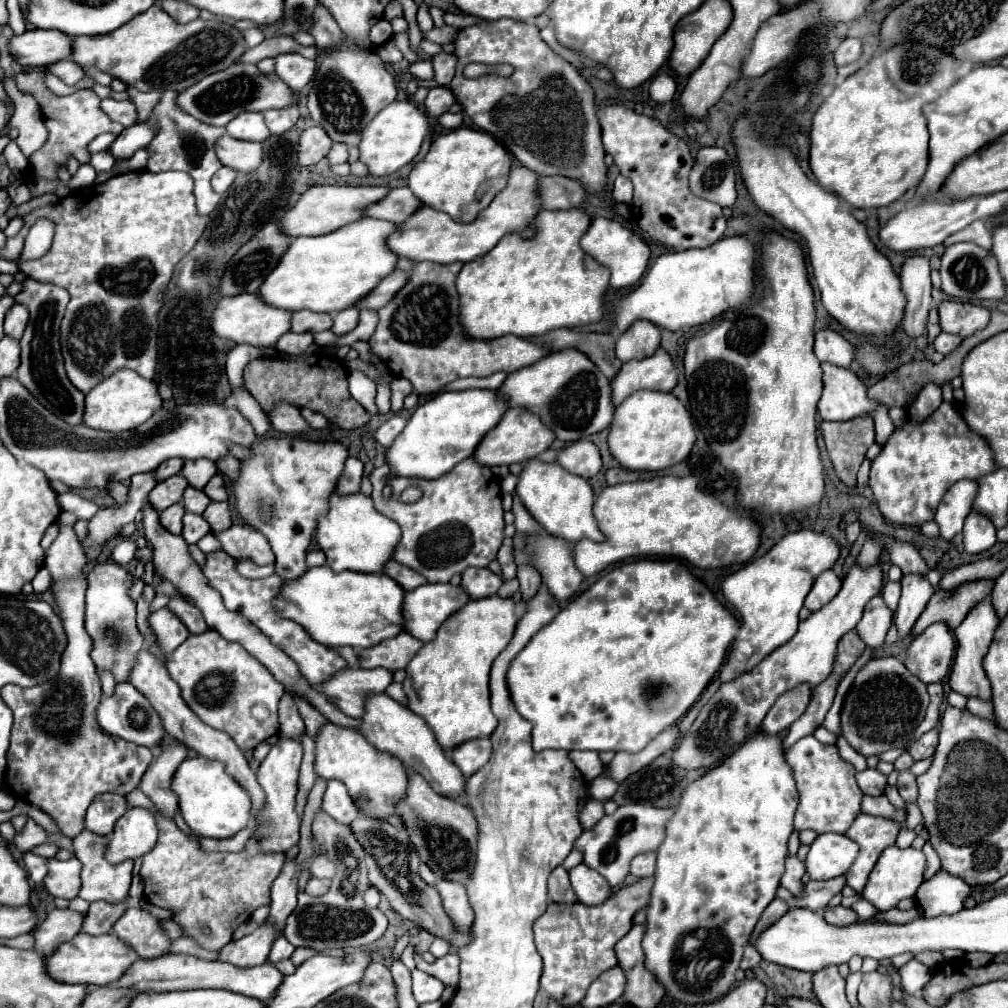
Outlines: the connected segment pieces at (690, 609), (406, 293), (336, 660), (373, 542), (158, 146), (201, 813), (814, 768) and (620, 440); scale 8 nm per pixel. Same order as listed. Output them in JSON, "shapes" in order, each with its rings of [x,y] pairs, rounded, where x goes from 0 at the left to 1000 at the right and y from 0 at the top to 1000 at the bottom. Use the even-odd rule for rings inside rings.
{"shapes":[[[[631,556],[631,558],[623,558],[623,560],[617,560],[609,565],[605,565],[591,579],[587,579],[581,587],[577,587],[573,593],[569,593],[562,603],[558,603],[554,607],[554,611],[546,619],[542,619],[522,639],[522,643],[506,657],[506,663],[502,667],[502,679],[504,679],[506,690],[508,690],[508,696],[514,704],[514,708],[528,718],[528,742],[532,746],[538,746],[544,742],[558,742],[563,746],[565,744],[591,744],[591,746],[619,744],[625,748],[635,746],[659,722],[663,722],[673,712],[677,712],[683,706],[683,702],[692,694],[696,685],[702,681],[702,677],[708,673],[708,669],[716,661],[720,645],[732,629],[732,621],[734,619],[730,617],[730,613],[673,556]]],[[[415,260],[407,268],[407,280],[387,302],[375,308],[377,319],[371,333],[365,337],[371,351],[385,367],[391,373],[407,377],[417,391],[433,389],[452,375],[486,373],[496,367],[506,371],[546,351],[546,343],[524,339],[514,333],[498,333],[482,339],[460,335],[454,319],[454,290],[450,284],[456,266],[458,260]]],[[[214,546],[214,548],[204,550],[204,558],[200,562],[200,567],[206,573],[206,579],[220,589],[222,601],[226,605],[236,607],[236,609],[244,611],[250,619],[254,619],[268,633],[268,637],[272,641],[276,641],[280,647],[284,647],[296,659],[298,669],[308,679],[319,679],[327,671],[331,671],[335,665],[343,663],[343,655],[333,645],[329,645],[327,641],[321,641],[321,639],[310,635],[308,629],[296,617],[276,611],[276,607],[274,607],[272,599],[270,599],[272,593],[278,589],[280,579],[282,579],[282,575],[276,569],[272,569],[272,571],[268,571],[264,575],[248,575],[248,573],[242,573],[242,571],[236,569],[234,560],[236,558],[230,552],[226,552],[220,546]]],[[[359,488],[325,494],[327,506],[315,514],[313,536],[323,550],[323,560],[331,565],[351,565],[351,567],[377,567],[387,556],[387,546],[395,538],[395,520],[379,512],[369,496]]],[[[125,85],[125,91],[135,105],[137,119],[135,121],[147,121],[153,119],[157,123],[157,131],[147,143],[147,169],[149,171],[165,171],[165,169],[185,169],[192,177],[192,192],[194,192],[194,204],[196,212],[208,212],[214,202],[218,200],[218,194],[210,188],[208,177],[220,167],[220,161],[214,155],[214,141],[218,135],[224,133],[222,127],[206,125],[202,121],[196,121],[188,113],[181,111],[175,103],[177,91],[171,89],[147,89],[139,91],[133,85]]],[[[200,750],[185,752],[173,766],[171,786],[177,790],[179,808],[196,829],[208,831],[230,831],[236,823],[246,819],[248,812],[248,790],[240,780],[228,772],[216,754],[204,754]]],[[[806,728],[792,734],[784,744],[780,744],[780,758],[786,762],[790,782],[794,786],[794,798],[788,810],[790,823],[808,823],[837,827],[853,806],[855,784],[849,778],[849,764],[843,756],[837,756],[831,750],[831,742],[827,738],[815,738]]],[[[637,387],[629,389],[611,405],[603,429],[603,442],[607,452],[623,466],[659,466],[677,458],[690,438],[688,421],[679,401],[661,389]]]]}

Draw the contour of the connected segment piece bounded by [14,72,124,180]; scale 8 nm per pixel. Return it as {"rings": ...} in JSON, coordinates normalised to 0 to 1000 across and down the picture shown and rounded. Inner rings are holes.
{"rings":[[[20,71],[14,75],[16,79],[16,85],[34,95],[34,99],[38,101],[40,105],[40,111],[42,111],[42,117],[44,117],[44,123],[48,127],[48,139],[46,143],[34,151],[28,161],[30,161],[30,167],[34,169],[34,173],[42,175],[42,177],[56,177],[56,167],[58,165],[65,165],[67,161],[67,155],[75,155],[81,163],[85,163],[89,159],[89,151],[87,151],[87,143],[97,135],[97,133],[103,133],[103,131],[109,131],[113,135],[117,135],[123,125],[121,123],[115,123],[111,121],[99,107],[99,97],[91,91],[91,89],[77,89],[69,95],[56,95],[52,93],[46,83],[44,83],[44,73],[42,71]]]}

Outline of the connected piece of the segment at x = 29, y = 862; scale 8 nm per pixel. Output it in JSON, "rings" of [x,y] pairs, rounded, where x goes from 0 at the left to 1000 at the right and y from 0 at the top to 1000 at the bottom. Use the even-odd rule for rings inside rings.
{"rings":[[[26,845],[26,847],[24,847],[24,857],[26,857],[26,861],[28,861],[30,873],[34,873],[34,875],[44,873],[44,869],[46,869],[46,865],[48,865],[48,859],[46,859],[48,853],[46,853],[46,851],[36,849],[36,847],[32,847],[32,845]]]}

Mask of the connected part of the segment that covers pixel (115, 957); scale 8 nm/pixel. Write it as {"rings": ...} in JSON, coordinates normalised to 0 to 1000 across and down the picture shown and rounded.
{"rings":[[[77,927],[73,933],[62,937],[52,948],[46,948],[46,962],[58,974],[105,978],[109,974],[115,974],[135,952],[137,946],[133,946],[133,942],[125,935],[119,935],[115,927],[105,927],[105,929]]]}

